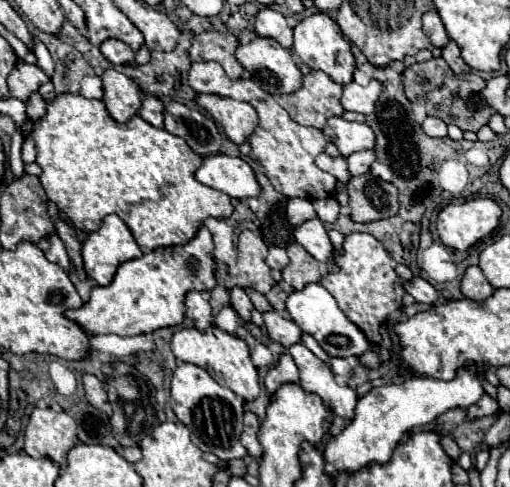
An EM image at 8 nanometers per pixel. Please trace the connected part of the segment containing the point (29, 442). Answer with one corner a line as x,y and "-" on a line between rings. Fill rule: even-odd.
34,409
26,427
24,451
30,457
48,457
58,463
60,469
66,467
66,453
78,445
76,421
60,411

